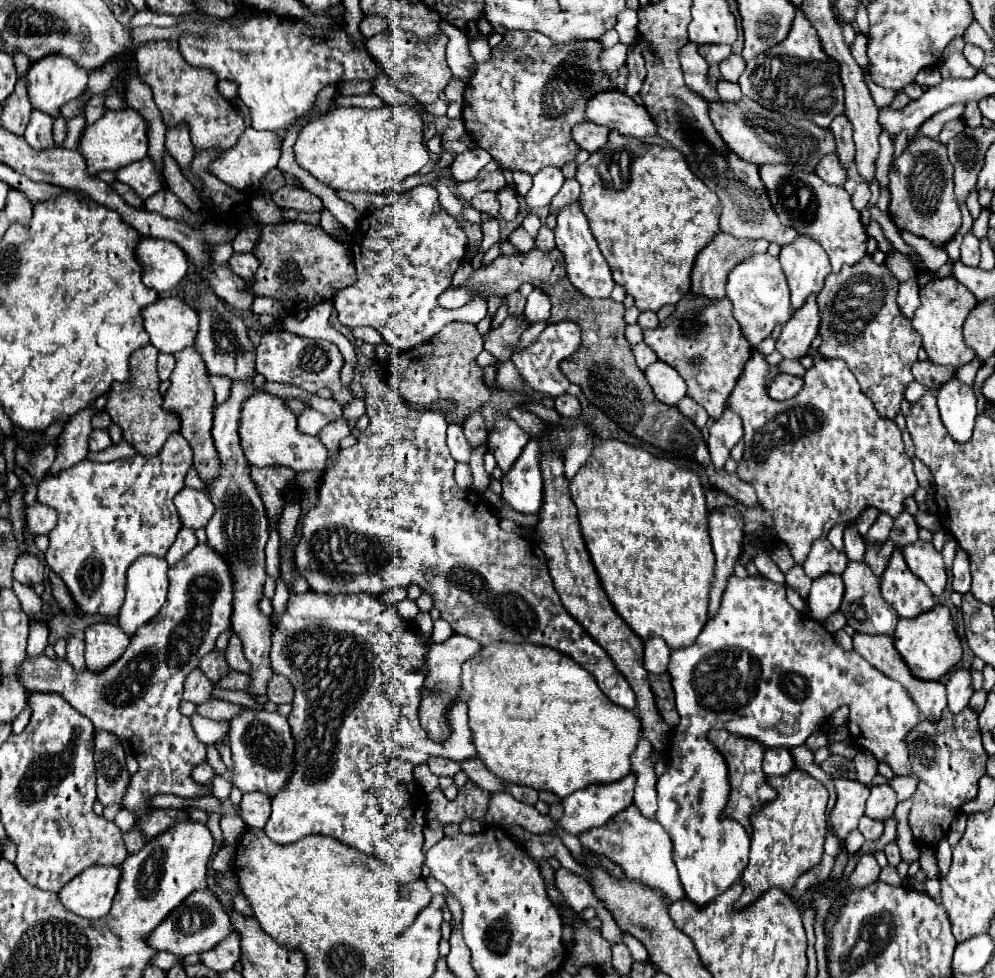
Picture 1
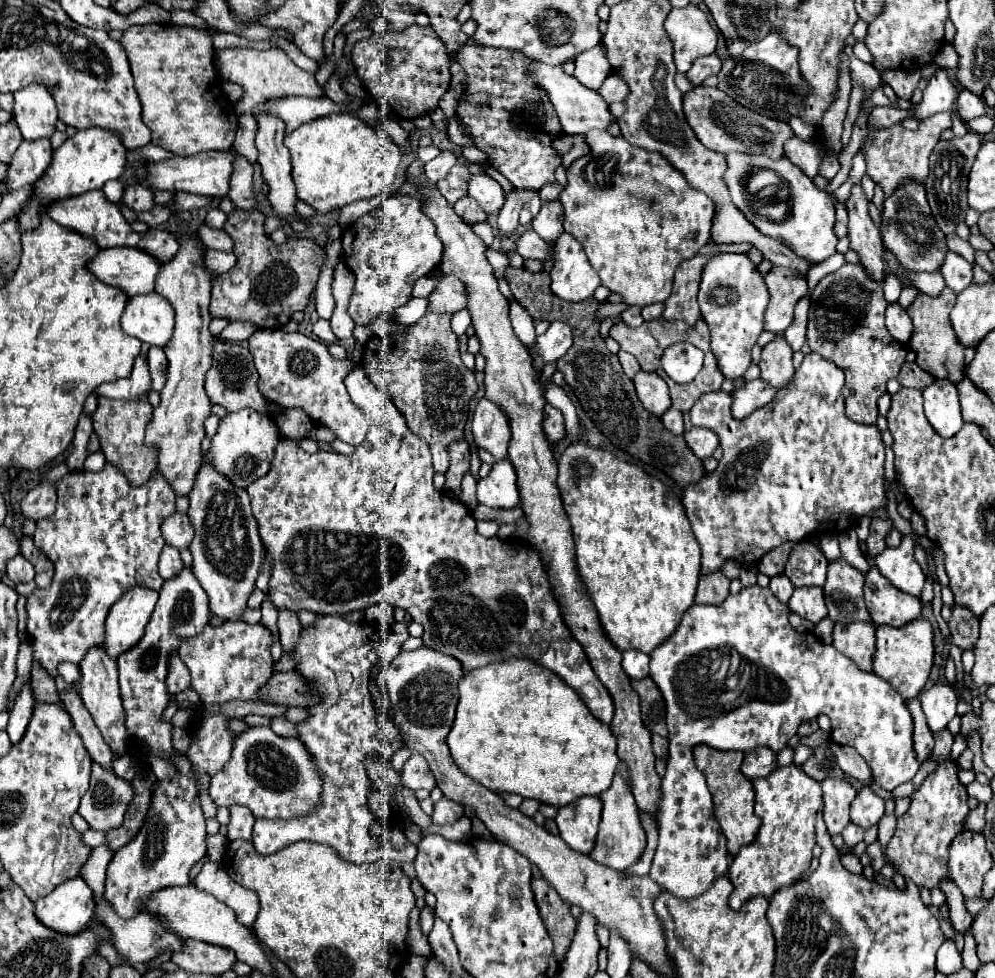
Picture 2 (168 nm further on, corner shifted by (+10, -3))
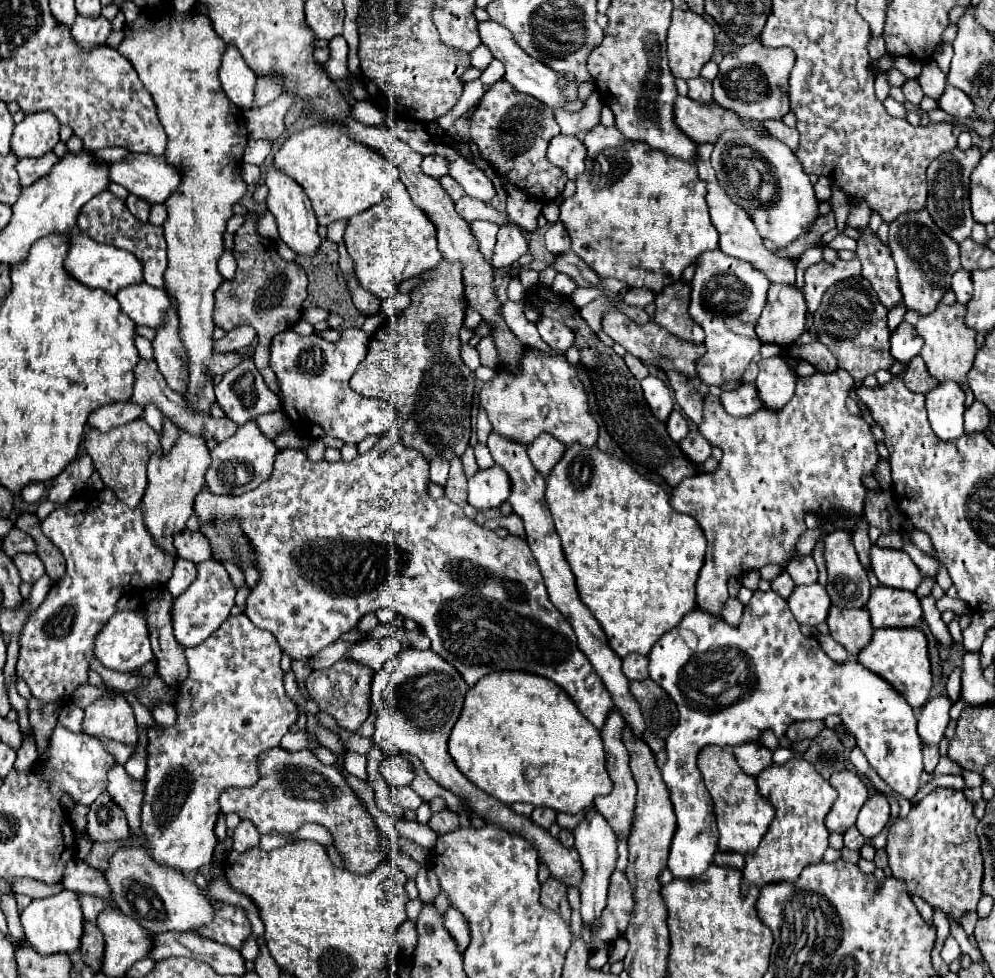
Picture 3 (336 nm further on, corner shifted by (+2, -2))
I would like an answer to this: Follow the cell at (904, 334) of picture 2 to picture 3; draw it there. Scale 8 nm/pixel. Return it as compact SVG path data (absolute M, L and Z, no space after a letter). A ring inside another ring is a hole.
M901 322L891 334L891 354L899 362L909 362L913 356L919 354L921 346L923 346L923 338L907 322Z

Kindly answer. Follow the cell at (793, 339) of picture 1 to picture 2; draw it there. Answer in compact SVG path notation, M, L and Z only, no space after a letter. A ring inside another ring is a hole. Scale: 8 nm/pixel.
M777 337L769 345L765 345L759 361L759 369L761 369L759 377L767 381L767 385L775 389L783 389L793 379L795 373L791 355L793 351L783 337Z

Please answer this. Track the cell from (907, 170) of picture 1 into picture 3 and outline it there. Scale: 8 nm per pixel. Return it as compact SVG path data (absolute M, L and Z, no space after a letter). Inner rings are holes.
M923 208L919 212L905 212L889 224L889 248L897 264L897 278L905 306L919 314L935 310L943 292L951 286L951 274L959 270L959 244L943 234L943 230L931 220L931 214Z

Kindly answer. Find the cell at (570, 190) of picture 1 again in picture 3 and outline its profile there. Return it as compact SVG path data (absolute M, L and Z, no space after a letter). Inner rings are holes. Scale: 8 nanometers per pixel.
M561 220L551 224L551 228L545 232L545 244L551 254L563 254L571 248L571 238L567 236L565 224Z

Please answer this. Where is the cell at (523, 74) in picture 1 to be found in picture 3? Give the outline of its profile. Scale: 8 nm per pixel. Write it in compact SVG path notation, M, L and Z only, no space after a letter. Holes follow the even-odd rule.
M505 78L487 88L471 118L471 140L477 144L481 156L507 180L541 202L555 200L567 182L565 172L555 168L546 157L548 144L557 134L559 124L555 120L555 112L537 98L517 92L509 82L505 82Z

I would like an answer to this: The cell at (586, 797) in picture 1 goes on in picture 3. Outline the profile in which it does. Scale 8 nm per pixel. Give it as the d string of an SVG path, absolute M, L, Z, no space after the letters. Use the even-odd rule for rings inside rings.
M589 808L585 812L579 826L573 830L573 836L575 836L573 848L579 852L581 862L583 862L583 870L585 870L583 886L579 888L581 890L581 916L583 916L585 926L593 928L601 920L601 914L607 906L609 878L615 870L615 860L617 860L617 838L615 838L615 832L611 830L611 826L603 818L603 814L599 814L597 808Z

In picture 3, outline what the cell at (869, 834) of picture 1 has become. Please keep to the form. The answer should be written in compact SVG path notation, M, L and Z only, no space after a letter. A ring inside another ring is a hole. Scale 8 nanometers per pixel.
M851 826L851 828L845 832L845 846L851 848L851 850L861 850L863 844L867 844L867 838L863 838L861 832L859 832L855 826Z

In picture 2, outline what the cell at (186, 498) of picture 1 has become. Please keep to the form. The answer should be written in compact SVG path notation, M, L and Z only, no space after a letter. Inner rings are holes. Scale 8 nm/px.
M175 513L175 515L167 517L161 523L161 533L163 533L165 541L179 551L187 549L191 539L193 539L193 527L189 523L189 517L181 515L181 513Z

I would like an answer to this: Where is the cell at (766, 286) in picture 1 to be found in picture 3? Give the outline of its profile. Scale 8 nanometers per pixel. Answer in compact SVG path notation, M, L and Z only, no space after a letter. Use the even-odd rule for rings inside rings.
M717 248L699 256L691 288L691 316L705 330L707 356L703 356L699 364L703 382L709 382L711 386L739 380L761 348L755 324L767 302L769 280L763 278L763 272L759 272L753 264L727 256Z

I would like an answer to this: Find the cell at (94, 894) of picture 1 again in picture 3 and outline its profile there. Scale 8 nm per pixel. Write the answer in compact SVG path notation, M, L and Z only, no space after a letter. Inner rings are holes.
M65 888L55 896L33 900L21 912L21 924L23 924L27 942L31 942L35 946L35 950L41 950L41 954L55 954L55 952L73 954L73 952L77 952L81 946L83 924L85 924L79 894Z

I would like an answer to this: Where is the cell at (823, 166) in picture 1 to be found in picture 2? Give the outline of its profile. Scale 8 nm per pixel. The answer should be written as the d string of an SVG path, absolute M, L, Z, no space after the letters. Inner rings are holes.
M791 137L783 145L785 157L795 163L807 177L815 177L819 173L819 163L825 155L825 147L815 141L801 141L799 137Z

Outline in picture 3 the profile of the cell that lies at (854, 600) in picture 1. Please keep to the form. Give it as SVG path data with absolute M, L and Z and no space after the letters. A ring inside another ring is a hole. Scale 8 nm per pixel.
M835 530L825 538L825 562L827 562L827 594L831 596L831 602L837 608L865 608L869 600L869 580L867 580L867 570L861 566L857 552L853 548L853 540L849 530Z

